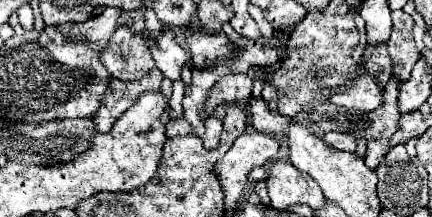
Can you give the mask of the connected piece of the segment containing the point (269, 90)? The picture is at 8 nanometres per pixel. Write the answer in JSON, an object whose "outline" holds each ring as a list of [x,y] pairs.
{"outline":[[[264,83],[262,96],[264,97],[264,99],[266,99],[266,101],[270,101],[270,109],[274,109],[274,111],[276,111],[278,105],[277,88],[269,83]]]}

